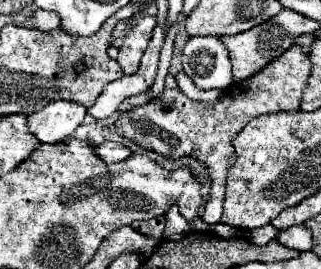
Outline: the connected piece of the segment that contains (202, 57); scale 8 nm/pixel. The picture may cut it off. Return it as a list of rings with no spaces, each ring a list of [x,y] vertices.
[[[216,36],[190,38],[182,52],[182,64],[184,72],[200,90],[228,88],[234,82],[228,50]]]

